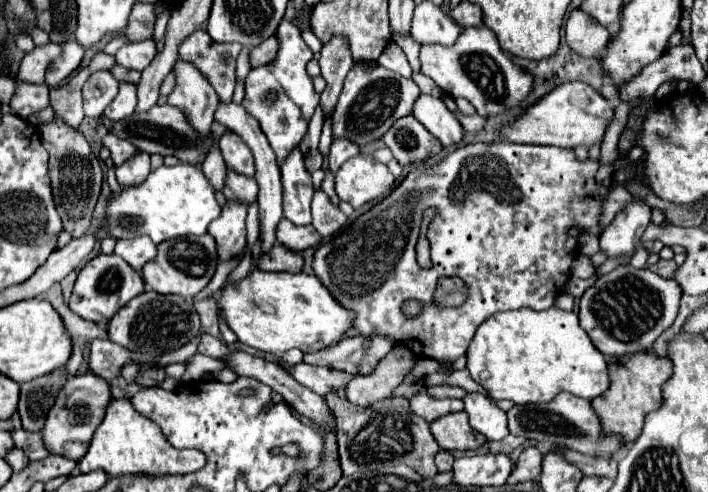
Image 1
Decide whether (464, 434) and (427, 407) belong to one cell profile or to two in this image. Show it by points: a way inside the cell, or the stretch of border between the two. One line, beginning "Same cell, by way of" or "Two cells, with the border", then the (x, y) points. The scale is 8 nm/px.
Two cells, with the border (430, 425), (434, 421), (437, 421), (439, 418), (441, 418), (441, 416), (446, 416), (447, 414), (452, 414), (453, 412), (464, 411)

